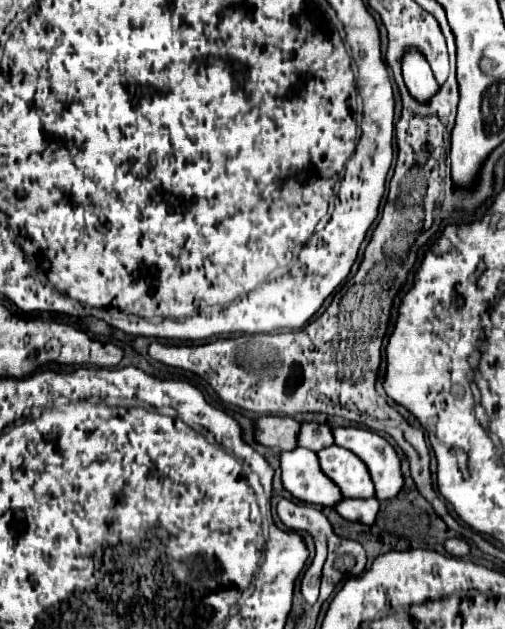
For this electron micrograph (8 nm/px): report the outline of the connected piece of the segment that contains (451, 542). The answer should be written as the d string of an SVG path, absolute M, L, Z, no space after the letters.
M448 538L444 542L444 548L446 548L446 552L450 556L456 556L456 558L462 558L462 556L466 556L470 552L470 546L462 538Z

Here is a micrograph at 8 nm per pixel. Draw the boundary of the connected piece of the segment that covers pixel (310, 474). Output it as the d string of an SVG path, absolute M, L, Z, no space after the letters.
M308 448L280 452L280 470L284 490L288 490L300 502L334 506L342 500L340 488L324 476L316 454Z

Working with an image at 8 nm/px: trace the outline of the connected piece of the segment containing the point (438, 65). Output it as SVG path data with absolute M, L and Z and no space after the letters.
M434 60L434 62L430 62L430 68L434 72L436 82L444 84L448 78L448 60Z

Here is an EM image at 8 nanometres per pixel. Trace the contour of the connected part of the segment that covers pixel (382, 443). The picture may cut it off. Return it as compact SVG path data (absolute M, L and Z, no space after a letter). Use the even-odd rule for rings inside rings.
M332 428L334 444L354 452L368 468L378 500L394 498L402 488L400 460L394 448L372 430L364 428Z

